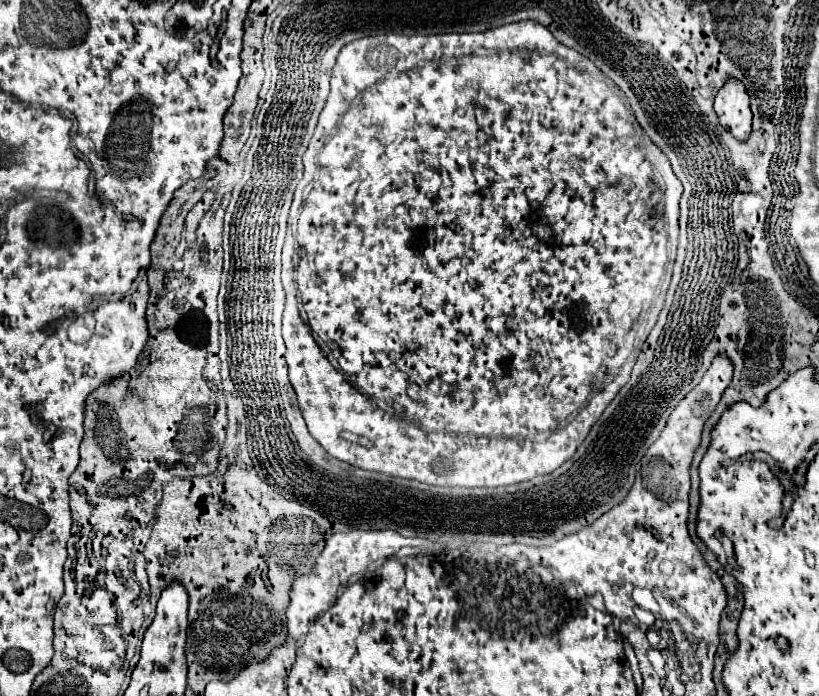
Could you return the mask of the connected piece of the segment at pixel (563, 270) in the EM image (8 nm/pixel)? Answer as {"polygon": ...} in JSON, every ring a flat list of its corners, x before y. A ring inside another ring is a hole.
{"polygon":[[533,20,505,24,505,26,478,33,443,33,430,36,384,34,377,35,375,38,361,38,361,40,355,40,355,42,349,42,347,46,343,46,343,50,337,56,337,64,333,67,331,94,326,100,315,132,302,158,303,178,294,192,286,238,283,248,281,248,281,286,285,292,281,331,286,347,285,361,287,362,289,381,297,392,299,408,303,412,303,418,307,422,311,436,331,456,335,456,355,468,383,472,383,474,397,476,397,478,419,480,419,482,433,484,433,486,467,486,467,488,485,486,485,488,491,488,491,486,509,486,509,484,517,484,517,482,527,482,535,476,551,474,565,460,569,460,575,454,577,446,589,434,591,426,599,420,599,416,603,414,607,404,615,398,619,388,622,388,630,380,637,355,657,322,657,316,664,306,670,285,674,262,667,262,667,226,669,226,669,236,677,236,680,215,679,202,683,186,679,182,679,178,673,174,671,164,665,158,665,154,661,154,661,150,657,150,657,146,647,138,647,134,637,124,635,114,629,110,627,98,621,94,621,90,615,84,602,79,603,74,591,64,589,58,581,56,579,52,557,42,547,28,543,28,541,24,537,24],[661,280,663,280,663,294,659,294,659,298,655,298,655,306,653,306,653,294,655,294,657,286,661,284],[332,362,338,362,339,367,334,368]]}

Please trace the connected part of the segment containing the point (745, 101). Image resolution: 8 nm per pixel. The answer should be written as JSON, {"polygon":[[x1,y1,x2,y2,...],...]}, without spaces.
{"polygon":[[727,80,727,84,717,92,715,112,723,128,727,128,737,140,745,142,751,134,751,108,745,86,739,80]]}

